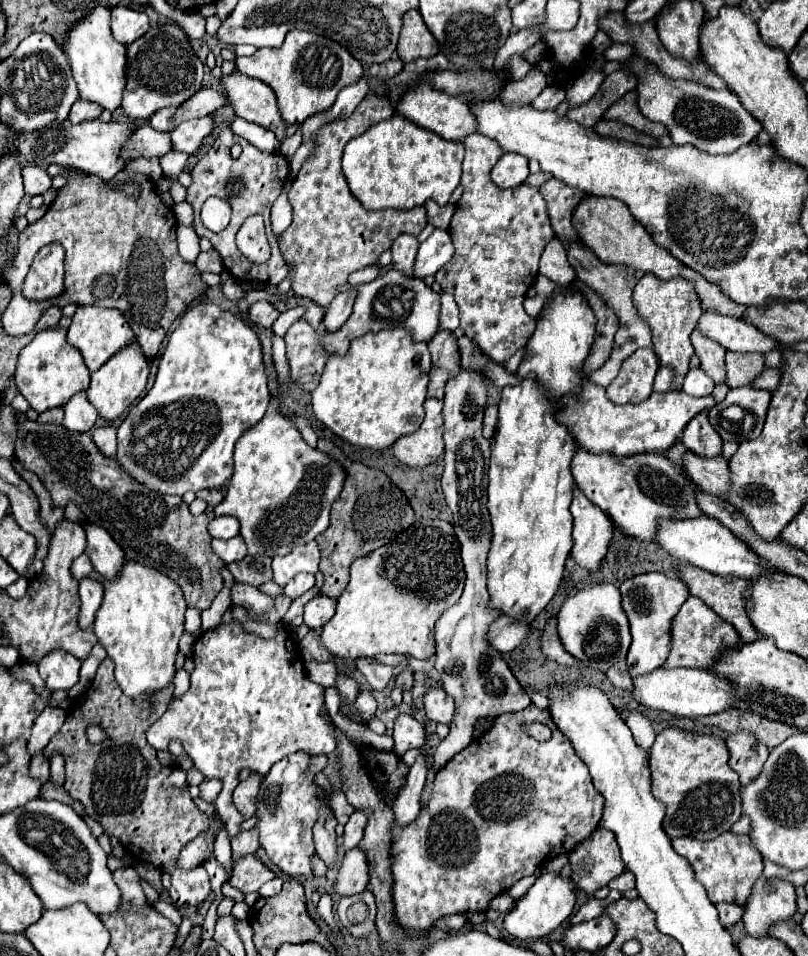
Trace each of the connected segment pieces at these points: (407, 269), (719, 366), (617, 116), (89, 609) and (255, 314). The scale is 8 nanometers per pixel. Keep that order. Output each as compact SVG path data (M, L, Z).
M401 233L393 247L391 247L391 253L393 253L393 267L403 271L405 275L413 275L411 267L413 267L413 261L415 261L415 251L419 247L419 241L417 237L409 235L409 233Z
M693 331L691 343L695 347L697 357L701 359L701 369L715 381L715 383L725 383L727 381L727 369L725 369L725 349L713 341L703 337L699 331Z
M629 91L627 95L623 95L619 101L615 101L605 113L605 119L615 119L615 121L623 121L631 127L635 127L641 133L647 133L651 137L659 137L663 133L667 133L667 129L661 123L651 123L647 117L641 115L639 107L637 107L637 95L635 91Z
M83 577L79 581L79 597L81 597L81 611L79 611L79 627L87 629L91 627L97 609L103 601L103 583L91 577Z
M257 301L249 307L249 317L251 317L251 321L255 321L263 327L271 327L273 321L279 317L279 311L269 301Z

